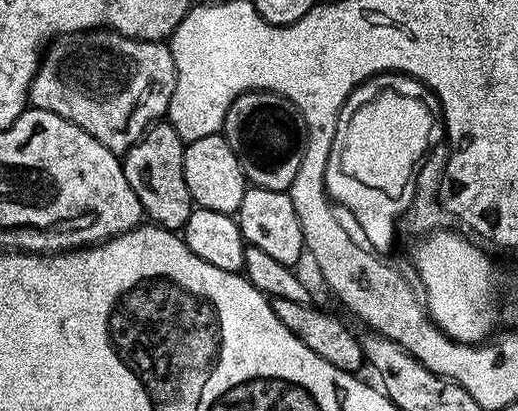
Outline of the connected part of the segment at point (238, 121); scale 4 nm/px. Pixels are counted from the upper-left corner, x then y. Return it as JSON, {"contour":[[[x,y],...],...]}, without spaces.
{"contour":[[[268,91],[244,92],[242,96],[232,101],[227,116],[224,117],[221,134],[226,136],[228,145],[232,145],[232,153],[236,153],[240,169],[253,186],[289,192],[292,181],[297,176],[296,169],[300,169],[300,157],[304,157],[306,135],[301,116],[284,97]]]}

